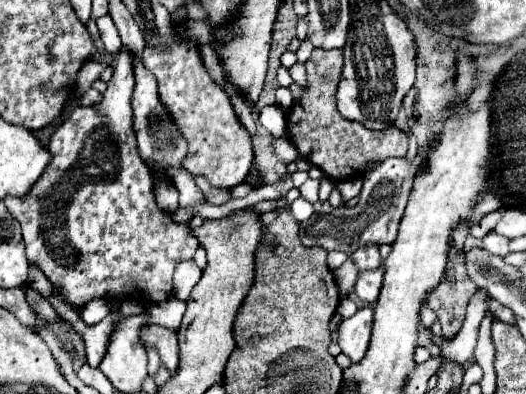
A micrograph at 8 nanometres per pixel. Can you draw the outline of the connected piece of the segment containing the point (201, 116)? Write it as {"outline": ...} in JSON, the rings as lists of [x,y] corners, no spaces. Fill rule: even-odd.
{"outline":[[[176,41],[174,47],[164,51],[146,47],[144,65],[158,79],[160,99],[188,141],[188,157],[182,163],[184,169],[192,175],[206,175],[216,187],[234,187],[246,179],[252,165],[250,133],[236,117],[230,99],[206,73],[196,47],[196,43],[188,41]]]}

